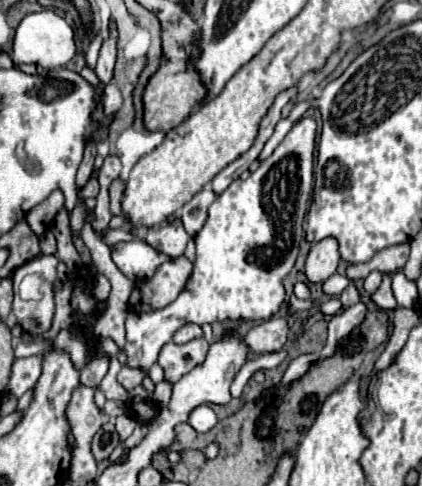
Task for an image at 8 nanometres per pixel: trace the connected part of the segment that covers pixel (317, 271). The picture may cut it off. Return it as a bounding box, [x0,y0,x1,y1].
[306,238,340,282]

